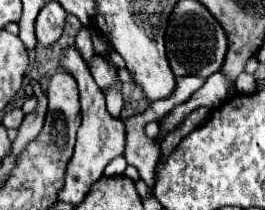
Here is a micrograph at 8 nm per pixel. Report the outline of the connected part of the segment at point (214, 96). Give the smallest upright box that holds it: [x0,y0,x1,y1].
[157,73,229,139]

